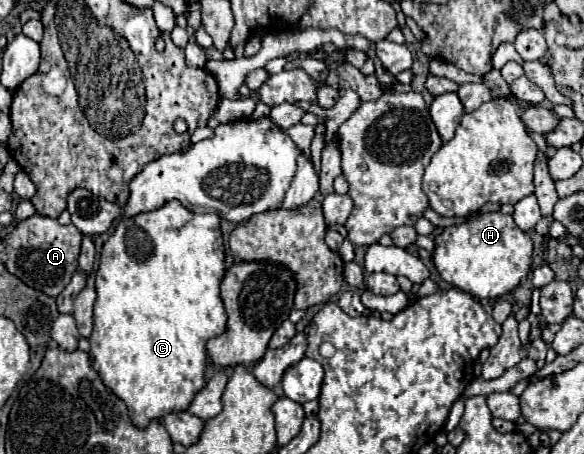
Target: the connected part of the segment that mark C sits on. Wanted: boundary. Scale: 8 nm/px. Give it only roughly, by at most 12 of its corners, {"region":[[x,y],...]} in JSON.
{"region":[[220,217],[104,243],[90,359],[136,427],[186,411],[226,329]]}

